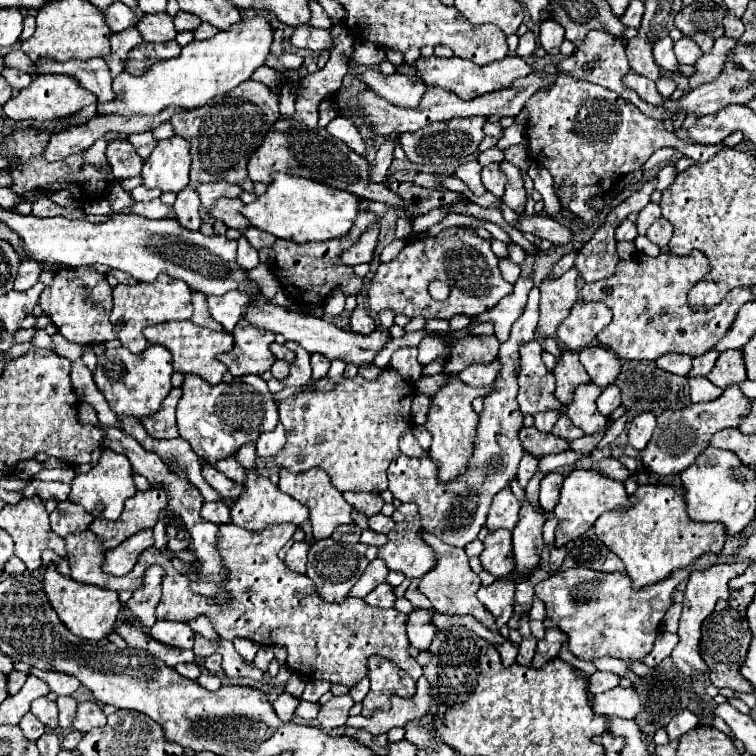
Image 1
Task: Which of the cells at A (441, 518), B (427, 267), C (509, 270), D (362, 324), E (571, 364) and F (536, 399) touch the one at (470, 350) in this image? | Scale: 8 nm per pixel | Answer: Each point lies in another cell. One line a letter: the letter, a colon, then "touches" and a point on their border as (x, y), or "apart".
A: touches (498, 351)
B: apart
C: apart
D: apart
E: apart
F: apart

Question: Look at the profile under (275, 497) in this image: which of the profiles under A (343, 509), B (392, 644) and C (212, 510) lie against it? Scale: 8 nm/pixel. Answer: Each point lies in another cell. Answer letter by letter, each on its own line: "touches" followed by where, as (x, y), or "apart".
A: touches (295, 499)
B: touches (262, 530)
C: touches (229, 514)

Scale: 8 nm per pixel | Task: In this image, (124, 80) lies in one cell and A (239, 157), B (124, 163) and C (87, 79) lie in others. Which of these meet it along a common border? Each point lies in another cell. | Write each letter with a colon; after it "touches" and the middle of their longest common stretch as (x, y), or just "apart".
A: touches (216, 96)
B: apart
C: touches (115, 94)

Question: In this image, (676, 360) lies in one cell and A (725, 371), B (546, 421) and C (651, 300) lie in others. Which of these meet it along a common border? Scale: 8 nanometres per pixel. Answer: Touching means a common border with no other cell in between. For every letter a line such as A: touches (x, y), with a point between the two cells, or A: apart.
A: apart
B: apart
C: touches (675, 352)

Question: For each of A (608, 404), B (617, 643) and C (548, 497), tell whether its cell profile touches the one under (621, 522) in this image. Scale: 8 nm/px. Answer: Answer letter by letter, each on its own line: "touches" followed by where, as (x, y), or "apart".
A: apart
B: touches (669, 575)
C: apart

